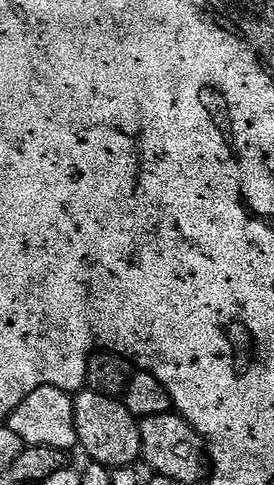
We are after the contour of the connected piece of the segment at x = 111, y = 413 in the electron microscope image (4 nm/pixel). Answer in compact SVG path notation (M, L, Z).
M81 390L74 399L74 425L76 426L76 441L79 450L84 450L89 455L87 458L93 463L101 463L109 469L128 469L133 466L131 463L135 459L141 458L140 424L120 399L111 399L97 391Z

